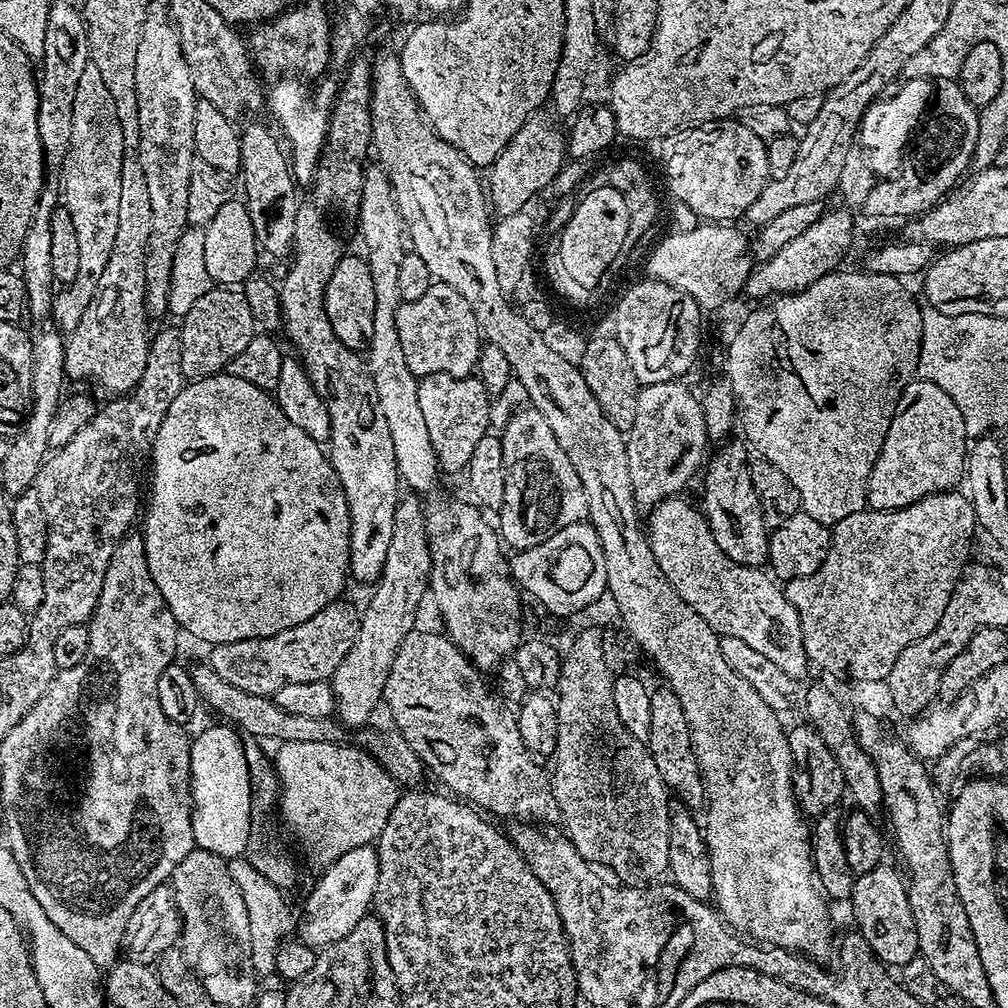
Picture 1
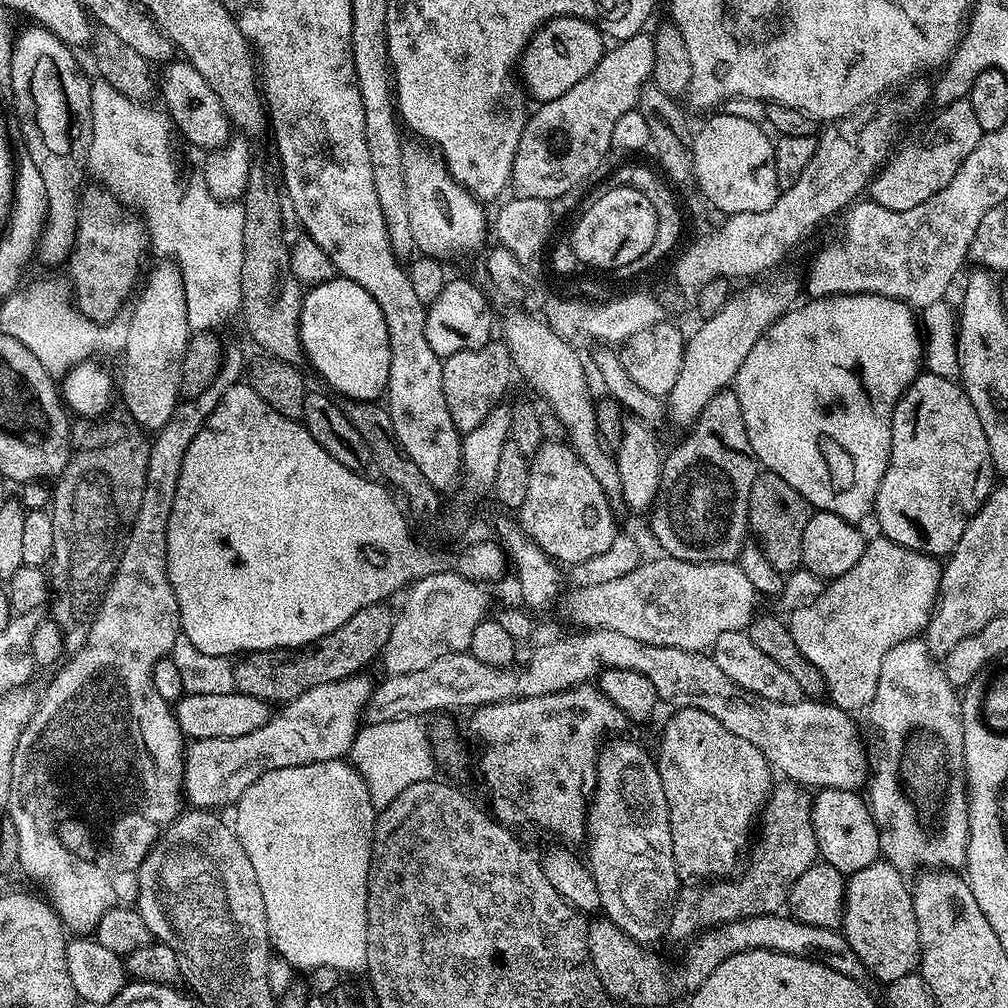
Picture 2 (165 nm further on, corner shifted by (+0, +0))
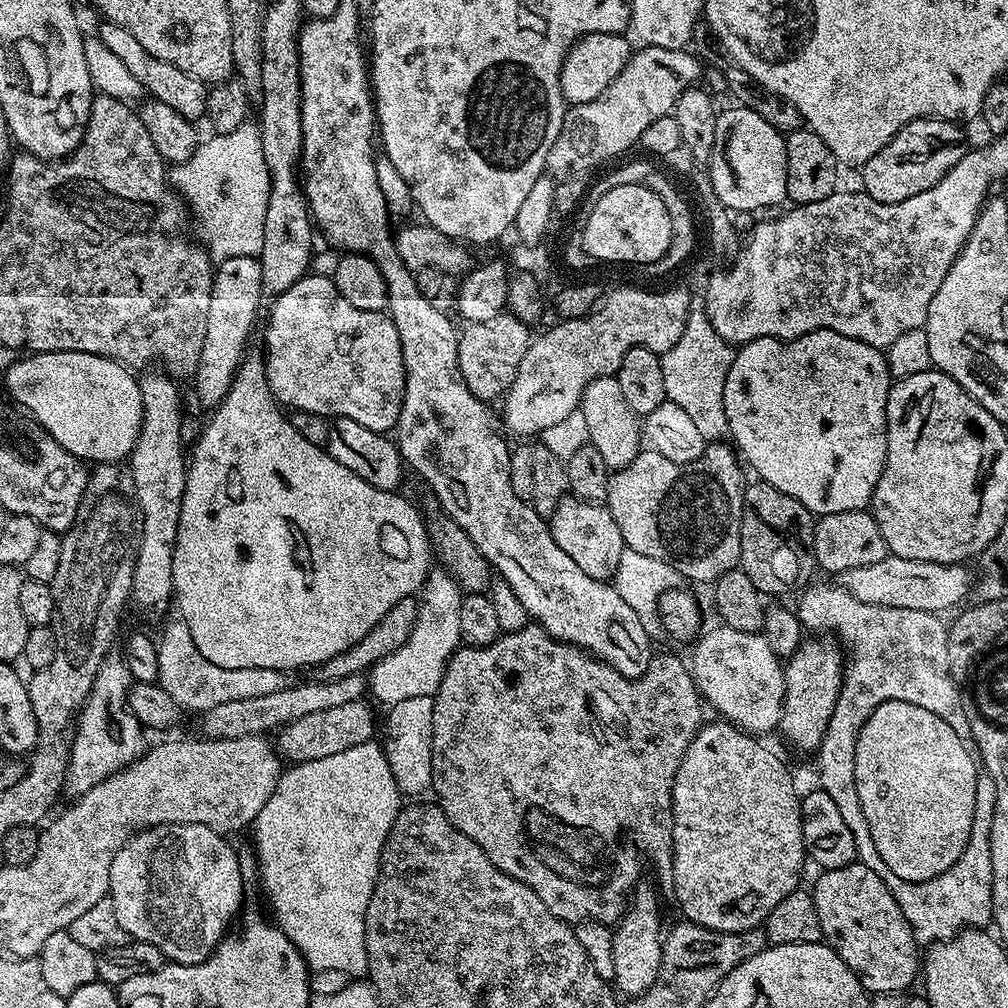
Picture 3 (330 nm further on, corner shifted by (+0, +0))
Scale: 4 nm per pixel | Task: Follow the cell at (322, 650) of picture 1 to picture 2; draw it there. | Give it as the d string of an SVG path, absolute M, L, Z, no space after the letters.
M387 603L371 604L362 610L358 610L342 625L337 632L326 634L318 638L312 644L306 644L303 648L275 648L272 652L249 652L243 658L235 661L233 670L233 682L235 691L253 696L259 700L269 702L287 702L298 698L298 694L306 694L306 690L314 690L314 686L326 686L330 682L347 680L350 676L355 676L372 659L379 657L384 651L386 642L390 638L390 630L394 619L393 609L388 609Z

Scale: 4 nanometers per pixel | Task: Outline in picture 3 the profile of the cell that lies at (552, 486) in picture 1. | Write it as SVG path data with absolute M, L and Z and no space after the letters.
M568 494L560 501L560 505L552 511L550 517L552 537L566 554L570 554L577 566L590 578L611 581L618 570L618 558L624 553L624 539L622 530L618 530L618 522L610 514L610 510L603 503L589 504L586 500L578 500Z

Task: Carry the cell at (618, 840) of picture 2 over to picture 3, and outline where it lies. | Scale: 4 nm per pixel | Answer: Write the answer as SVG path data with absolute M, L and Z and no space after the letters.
M645 882L637 883L634 895L627 901L624 915L616 921L612 934L614 946L614 988L617 993L631 998L641 996L650 986L654 986L654 978L658 978L658 970L662 962L662 928L660 932L660 904L656 901L656 892Z

